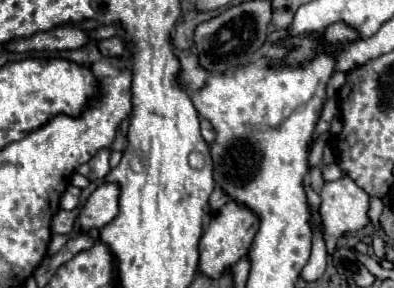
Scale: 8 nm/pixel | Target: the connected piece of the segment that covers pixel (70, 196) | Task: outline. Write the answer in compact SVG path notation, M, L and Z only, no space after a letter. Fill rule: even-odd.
M69 184L60 200L60 207L64 210L71 211L79 204L81 189Z

